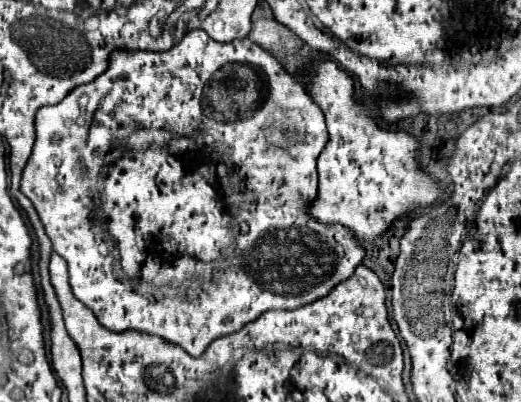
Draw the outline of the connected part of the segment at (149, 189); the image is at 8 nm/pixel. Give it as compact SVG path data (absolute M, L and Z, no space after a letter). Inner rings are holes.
M190 30L190 34L186 34L186 38L182 38L182 42L178 42L178 46L174 46L168 52L142 52L138 56L126 54L124 50L112 52L110 66L108 66L106 74L100 74L94 82L78 86L62 102L58 102L54 106L40 108L36 114L36 144L34 144L32 156L30 156L30 160L24 168L24 174L22 174L22 192L32 200L34 208L36 208L36 212L46 228L46 234L52 240L53 251L58 252L68 262L70 286L72 286L74 296L80 298L80 302L84 302L96 314L96 318L102 326L108 326L108 330L112 330L112 326L114 326L114 332L122 332L124 328L152 332L152 334L166 338L168 342L180 344L190 356L202 356L212 340L226 336L226 334L232 334L232 332L238 332L244 324L256 320L266 310L272 310L272 308L294 310L298 306L304 306L308 302L314 302L314 300L326 296L334 286L338 286L340 282L350 278L354 274L354 268L362 262L364 250L358 242L354 242L354 238L350 238L348 230L342 230L342 226L320 224L318 220L306 216L306 212L304 212L306 204L310 200L314 200L314 196L318 192L316 158L322 152L322 148L326 146L324 142L328 142L328 136L326 136L326 124L324 124L322 110L310 100L310 96L304 92L304 88L298 82L294 82L294 78L282 68L282 64L272 54L268 54L264 48L250 42L248 38L234 40L230 44L220 44L220 42L214 42L204 30ZM136 128L168 128L174 134L180 134L180 138L166 144L166 146L154 144L146 152L144 150L130 152L106 170L104 158L112 150L112 140L126 140L136 132ZM226 150L232 156L232 164L234 164L236 172L232 170L232 166L228 166L228 170L226 170ZM232 174L238 178L238 188L232 184ZM100 218L104 220L106 228L102 226ZM116 248L120 250L120 256L122 256L122 260L120 260L122 268L118 266ZM198 262L202 262L202 268L196 268L196 272L194 272L194 266ZM134 272L138 272L140 278L146 280L145 286L136 284L137 280L132 279ZM147 282L156 286L156 290L162 290L162 288L170 290L170 294L155 293Z

